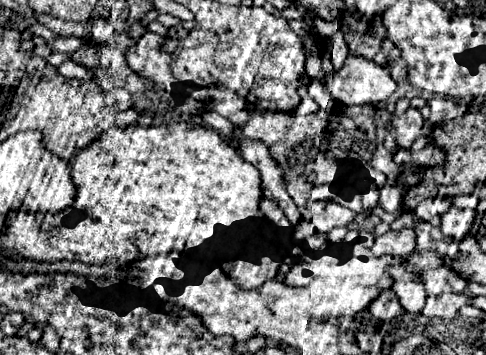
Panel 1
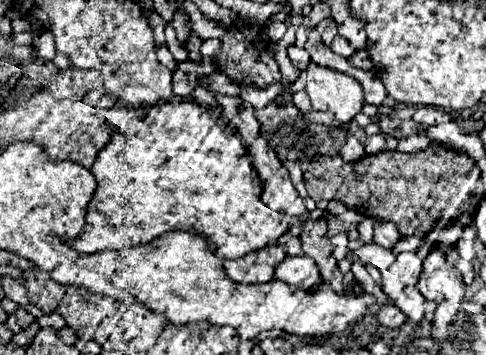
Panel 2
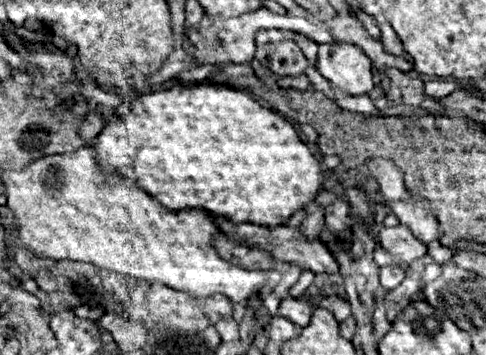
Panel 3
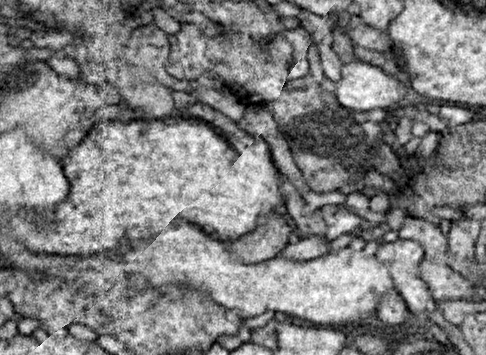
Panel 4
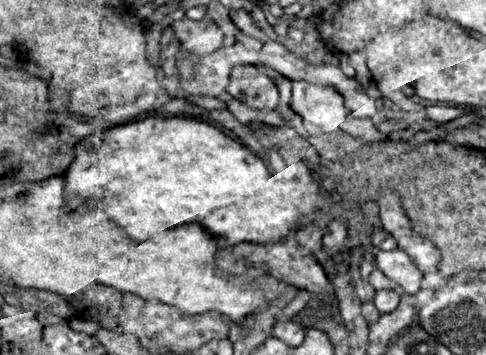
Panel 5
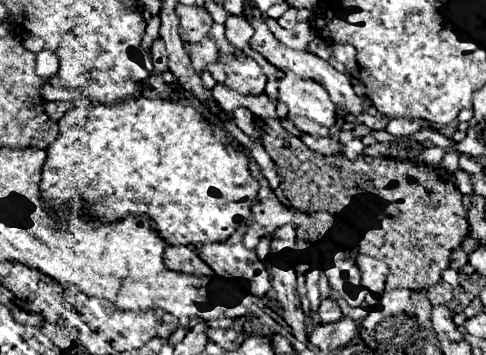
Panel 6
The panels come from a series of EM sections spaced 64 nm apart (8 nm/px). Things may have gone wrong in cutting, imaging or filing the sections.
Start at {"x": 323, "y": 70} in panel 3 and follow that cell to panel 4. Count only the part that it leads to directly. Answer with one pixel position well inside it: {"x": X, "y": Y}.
{"x": 361, "y": 87}

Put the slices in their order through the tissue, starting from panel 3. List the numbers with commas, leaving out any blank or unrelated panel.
3, 5, 6, 2, 4, 1

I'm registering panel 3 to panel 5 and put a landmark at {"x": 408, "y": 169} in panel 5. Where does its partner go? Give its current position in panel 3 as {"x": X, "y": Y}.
{"x": 408, "y": 145}

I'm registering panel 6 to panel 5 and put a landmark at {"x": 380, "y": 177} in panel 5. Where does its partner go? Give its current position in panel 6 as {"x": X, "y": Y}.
{"x": 331, "y": 187}

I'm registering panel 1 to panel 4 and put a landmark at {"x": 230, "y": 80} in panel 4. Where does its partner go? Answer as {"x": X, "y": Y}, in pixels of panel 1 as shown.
{"x": 238, "y": 86}

